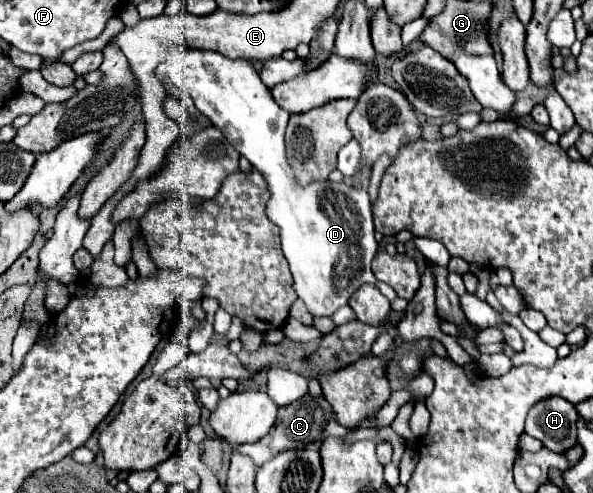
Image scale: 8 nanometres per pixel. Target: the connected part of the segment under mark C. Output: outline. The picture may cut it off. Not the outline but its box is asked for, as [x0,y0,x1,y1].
[237,394,349,466]

